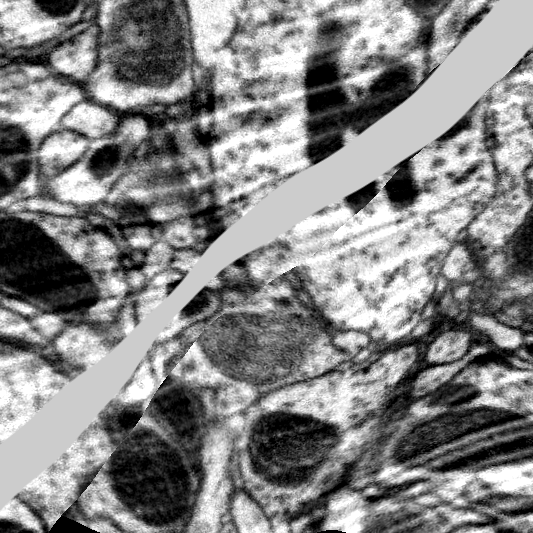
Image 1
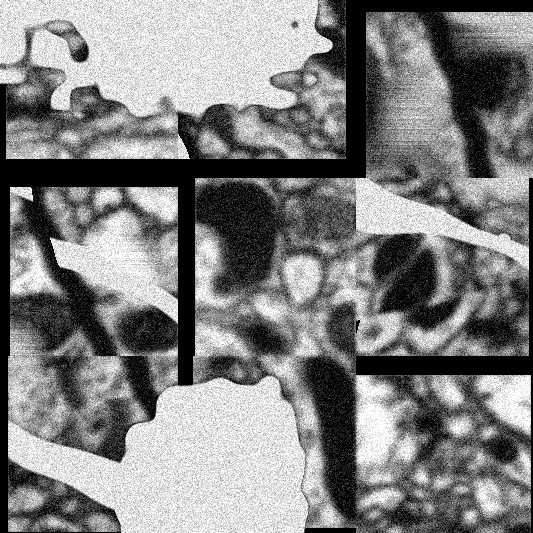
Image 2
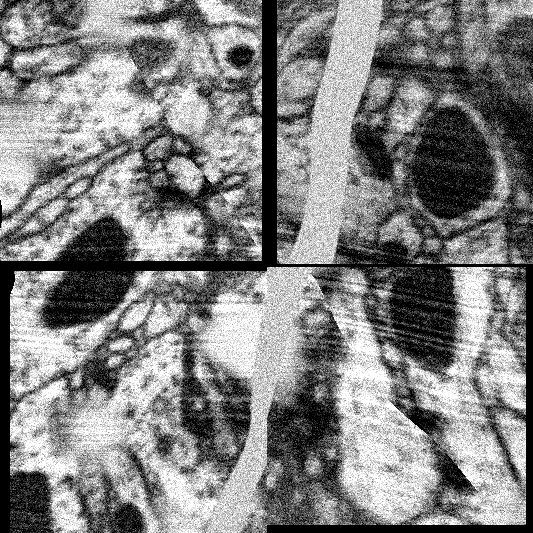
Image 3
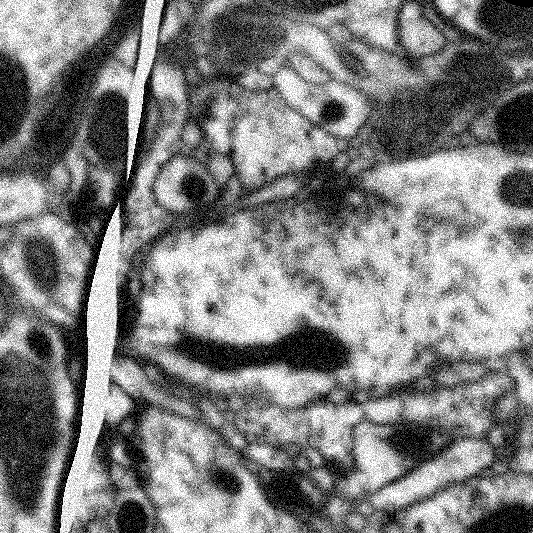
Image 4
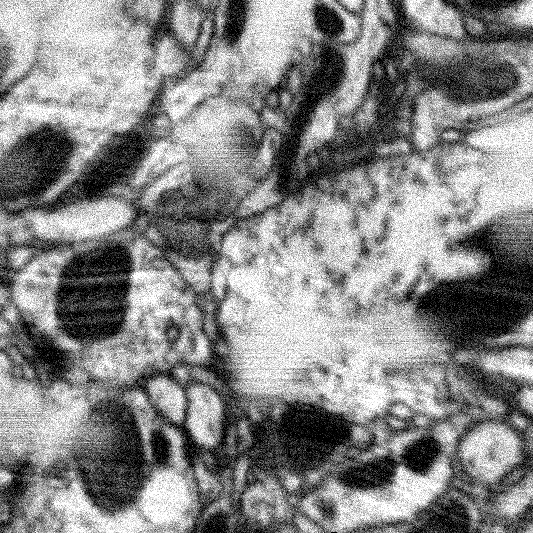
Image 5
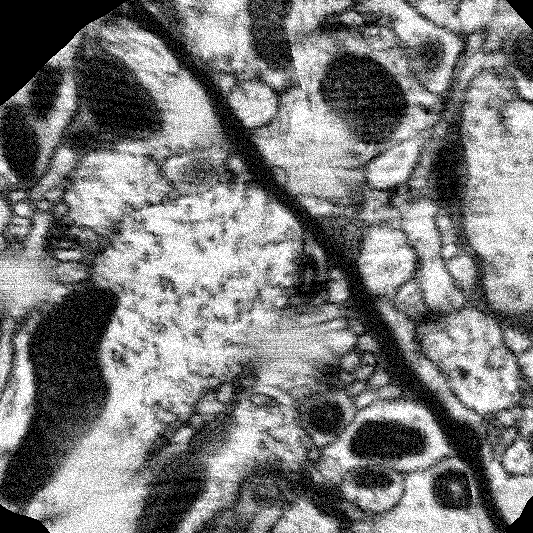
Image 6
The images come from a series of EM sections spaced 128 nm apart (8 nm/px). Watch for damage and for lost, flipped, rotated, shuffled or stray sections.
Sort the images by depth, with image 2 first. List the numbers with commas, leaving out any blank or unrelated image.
2, 6, 5, 1, 4, 3

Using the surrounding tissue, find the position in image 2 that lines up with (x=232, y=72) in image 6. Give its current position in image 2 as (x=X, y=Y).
(x=143, y=233)

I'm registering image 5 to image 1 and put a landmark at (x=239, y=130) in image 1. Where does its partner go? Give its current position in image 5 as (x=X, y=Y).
(x=397, y=177)

